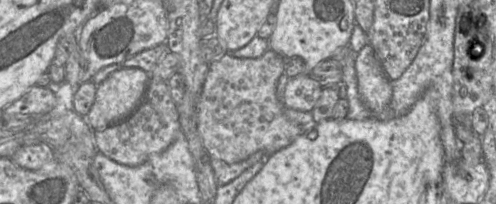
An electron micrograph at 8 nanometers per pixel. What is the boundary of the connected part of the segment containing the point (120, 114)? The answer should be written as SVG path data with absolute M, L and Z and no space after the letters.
M123 68L97 85L94 103L86 115L90 128L98 131L127 119L140 105L151 80L140 68Z

